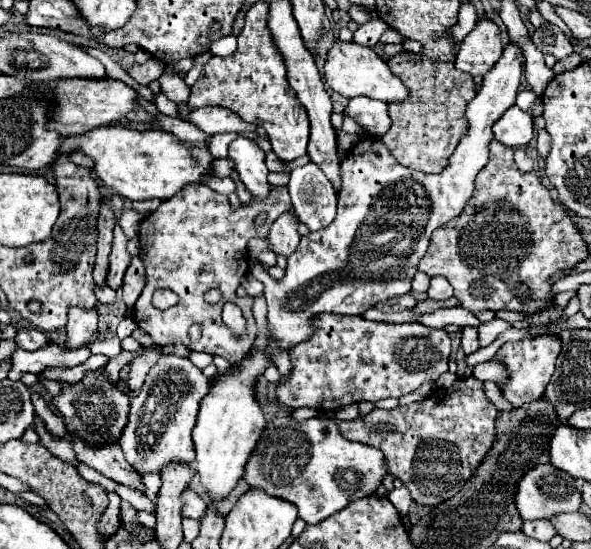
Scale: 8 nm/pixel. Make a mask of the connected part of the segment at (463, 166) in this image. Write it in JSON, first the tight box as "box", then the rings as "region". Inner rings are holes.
{"box":[251,41,523,349],"region":[[[509,41],[503,47],[501,59],[493,65],[493,69],[483,77],[483,85],[475,99],[467,105],[469,131],[463,135],[455,153],[449,159],[449,165],[439,175],[427,175],[413,171],[409,167],[397,167],[395,157],[385,149],[379,139],[363,139],[353,151],[341,161],[341,189],[337,193],[337,215],[331,225],[301,237],[301,243],[293,255],[287,259],[285,277],[273,279],[257,261],[253,263],[251,275],[257,277],[265,285],[265,299],[269,307],[269,335],[279,339],[281,349],[289,349],[313,333],[309,319],[315,313],[343,313],[343,315],[361,315],[369,307],[389,297],[405,295],[411,291],[411,281],[417,273],[419,259],[425,255],[429,247],[431,233],[461,215],[465,205],[469,203],[475,189],[475,175],[489,163],[489,143],[493,141],[493,123],[507,111],[509,105],[515,105],[517,87],[521,83],[523,73],[523,51],[517,43]],[[321,281],[321,291],[313,291],[313,283]]]}

